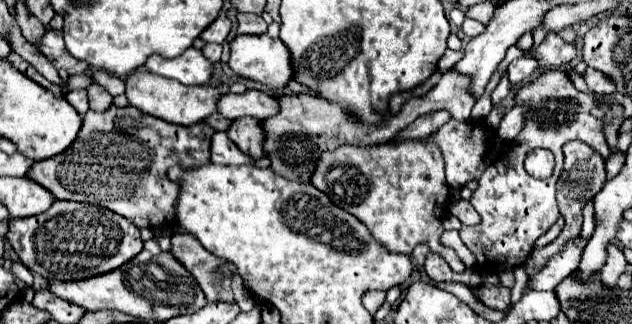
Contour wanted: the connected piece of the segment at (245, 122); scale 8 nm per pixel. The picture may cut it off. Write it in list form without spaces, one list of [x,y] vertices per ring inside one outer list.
[[[240,117],[232,121],[232,127],[226,133],[250,157],[264,157],[264,127],[260,121],[252,117]]]

